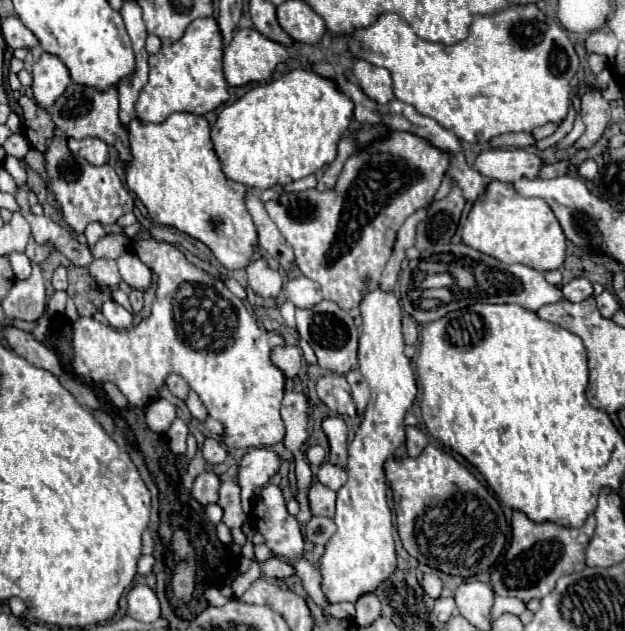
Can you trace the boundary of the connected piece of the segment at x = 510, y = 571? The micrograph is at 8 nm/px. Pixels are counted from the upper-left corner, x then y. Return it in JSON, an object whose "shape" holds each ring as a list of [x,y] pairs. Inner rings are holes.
{"shape":[[[514,511],[512,515],[512,543],[506,551],[506,559],[498,563],[492,571],[492,589],[496,595],[510,595],[522,601],[542,599],[552,591],[556,581],[562,575],[570,575],[572,571],[582,571],[584,551],[590,543],[596,529],[596,517],[588,515],[582,527],[566,527],[554,521],[532,521],[522,511]]]}

